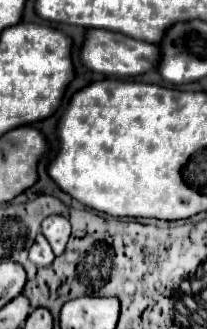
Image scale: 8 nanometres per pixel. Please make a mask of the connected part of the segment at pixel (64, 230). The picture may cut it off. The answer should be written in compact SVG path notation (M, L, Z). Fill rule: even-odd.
M47 216L41 224L41 232L49 240L55 256L59 256L71 236L71 224L65 216Z

